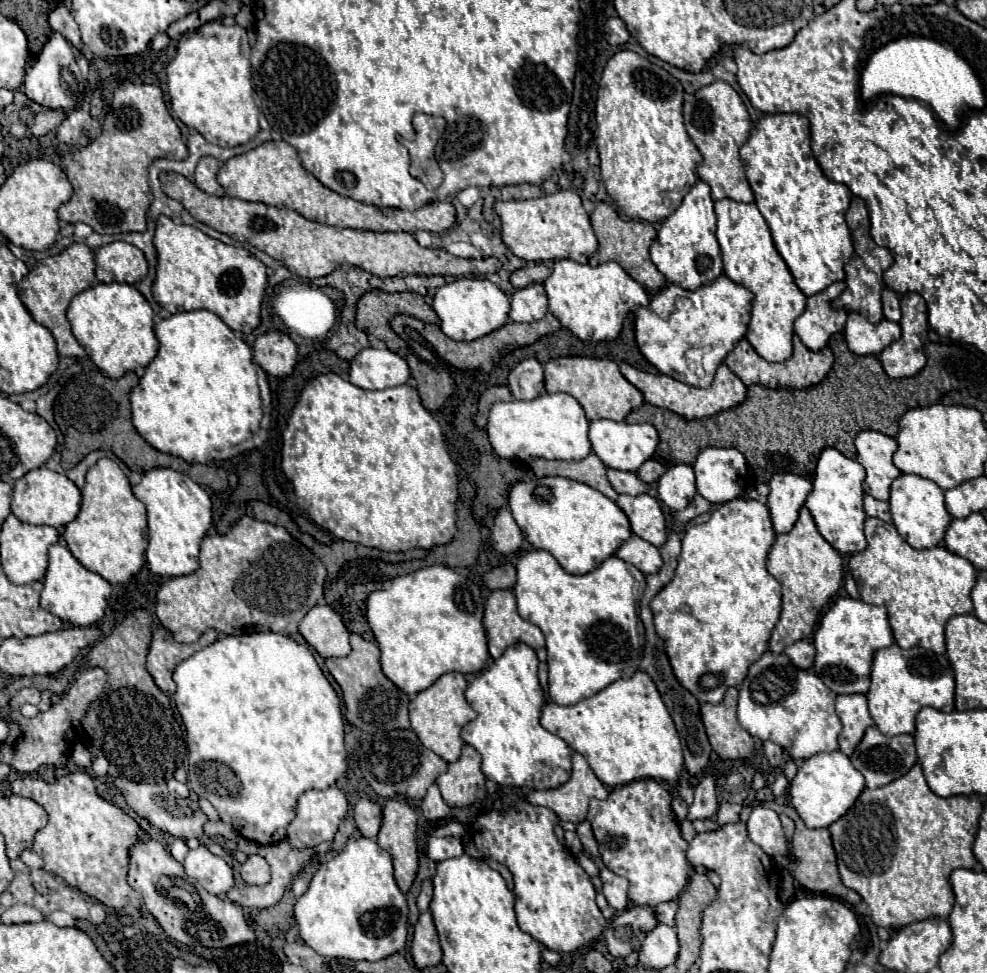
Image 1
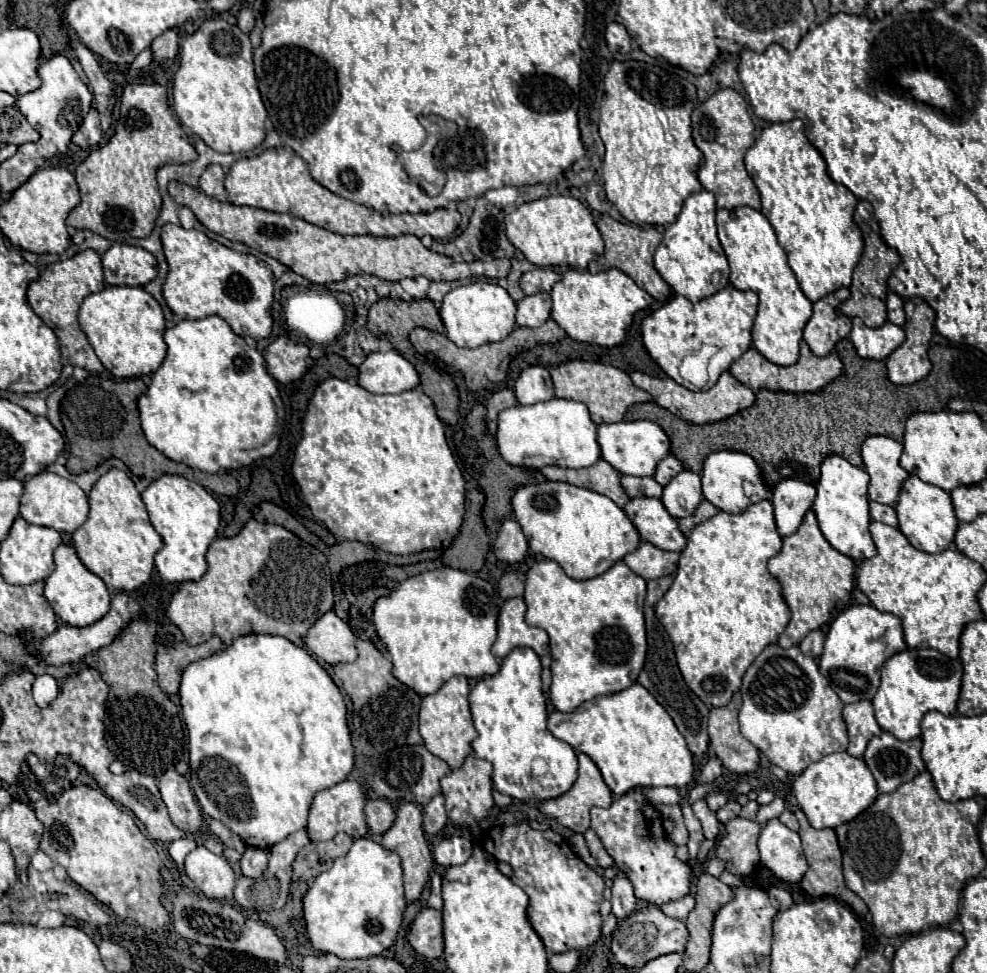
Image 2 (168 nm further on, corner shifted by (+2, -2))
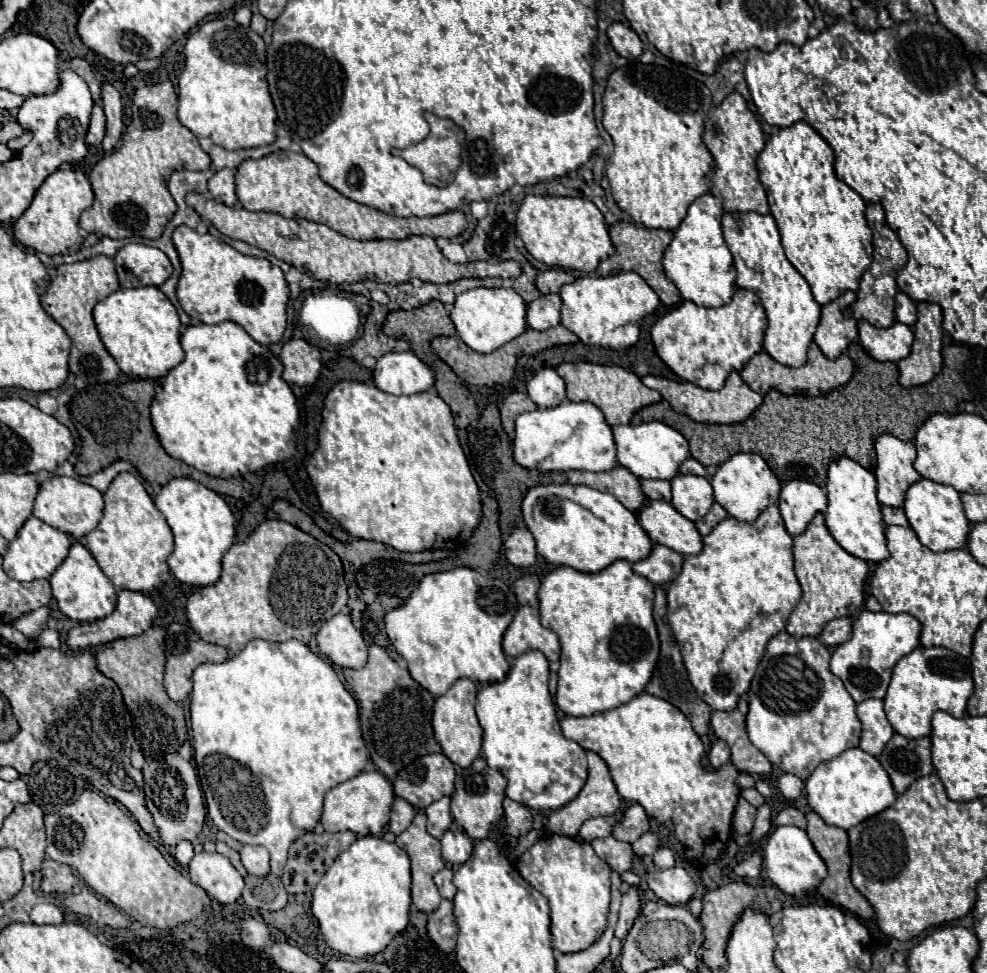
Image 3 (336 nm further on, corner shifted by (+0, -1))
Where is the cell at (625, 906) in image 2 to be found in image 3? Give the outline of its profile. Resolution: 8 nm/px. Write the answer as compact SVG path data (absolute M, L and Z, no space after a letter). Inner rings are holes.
M630 888L628 894L622 896L622 904L620 904L620 914L618 914L618 924L616 924L616 930L614 930L614 936L624 940L628 930L632 928L634 920L638 918L640 914L640 900L642 900L642 894L638 888Z

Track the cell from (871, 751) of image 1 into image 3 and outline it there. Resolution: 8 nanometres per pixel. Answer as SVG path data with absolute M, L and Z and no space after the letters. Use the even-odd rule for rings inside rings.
M894 734L878 756L884 770L890 774L896 794L902 794L914 780L928 776L934 772L934 764L930 760L930 738L910 740L900 734Z

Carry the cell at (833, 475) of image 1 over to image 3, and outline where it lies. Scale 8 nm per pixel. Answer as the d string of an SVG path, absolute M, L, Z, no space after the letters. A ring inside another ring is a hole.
M840 458L832 462L828 468L828 508L826 508L826 526L834 540L852 556L862 558L866 562L882 562L886 560L886 536L882 522L882 506L876 498L876 478L870 470L862 468L858 462L850 458Z

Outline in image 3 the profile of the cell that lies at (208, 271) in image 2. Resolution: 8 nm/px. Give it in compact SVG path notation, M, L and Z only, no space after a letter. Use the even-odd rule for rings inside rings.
M178 226L172 234L172 240L182 262L182 276L176 294L190 318L196 318L204 324L232 320L262 346L282 340L286 330L290 288L280 266L270 264L266 258L244 256L212 234L198 234L188 226Z

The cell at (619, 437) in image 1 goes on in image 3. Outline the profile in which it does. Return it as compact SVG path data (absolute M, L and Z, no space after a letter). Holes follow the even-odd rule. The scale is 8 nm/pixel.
M646 422L640 426L614 426L614 440L618 446L618 464L628 468L638 478L672 480L680 464L690 456L688 440L664 422Z

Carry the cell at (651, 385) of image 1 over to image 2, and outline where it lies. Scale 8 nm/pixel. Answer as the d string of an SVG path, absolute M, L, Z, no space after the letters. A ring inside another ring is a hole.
M632 371L630 373L630 379L632 383L638 387L638 389L644 389L652 395L652 399L672 411L674 415L678 415L680 419L684 421L690 421L690 423L714 423L714 421L722 421L734 413L738 413L740 409L746 409L754 403L754 391L748 389L746 385L742 385L738 379L734 379L728 371L724 371L718 379L718 383L708 389L708 391L690 391L682 385L678 385L674 379L666 377L666 379L658 379L658 377L648 377L646 373L640 373L640 371Z

